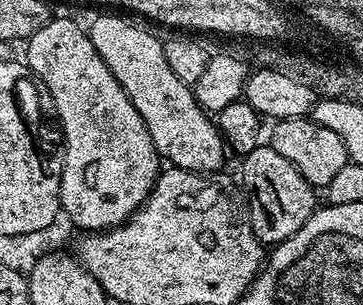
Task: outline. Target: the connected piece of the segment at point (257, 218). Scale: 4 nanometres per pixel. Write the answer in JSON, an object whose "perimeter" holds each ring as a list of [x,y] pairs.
{"perimeter":[[[258,143],[255,151],[244,154],[240,161],[239,181],[247,198],[249,218],[255,235],[266,247],[286,241],[319,208],[314,187],[296,169],[294,163],[279,155],[268,143]]]}

